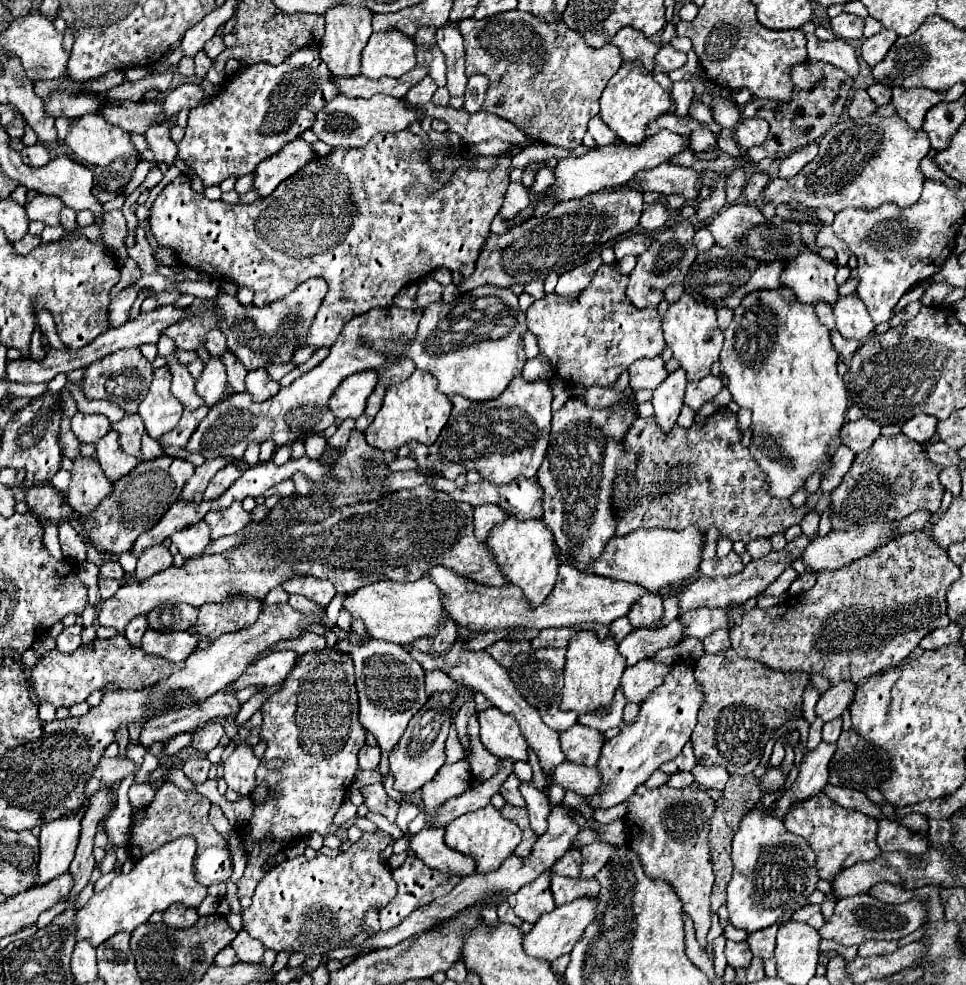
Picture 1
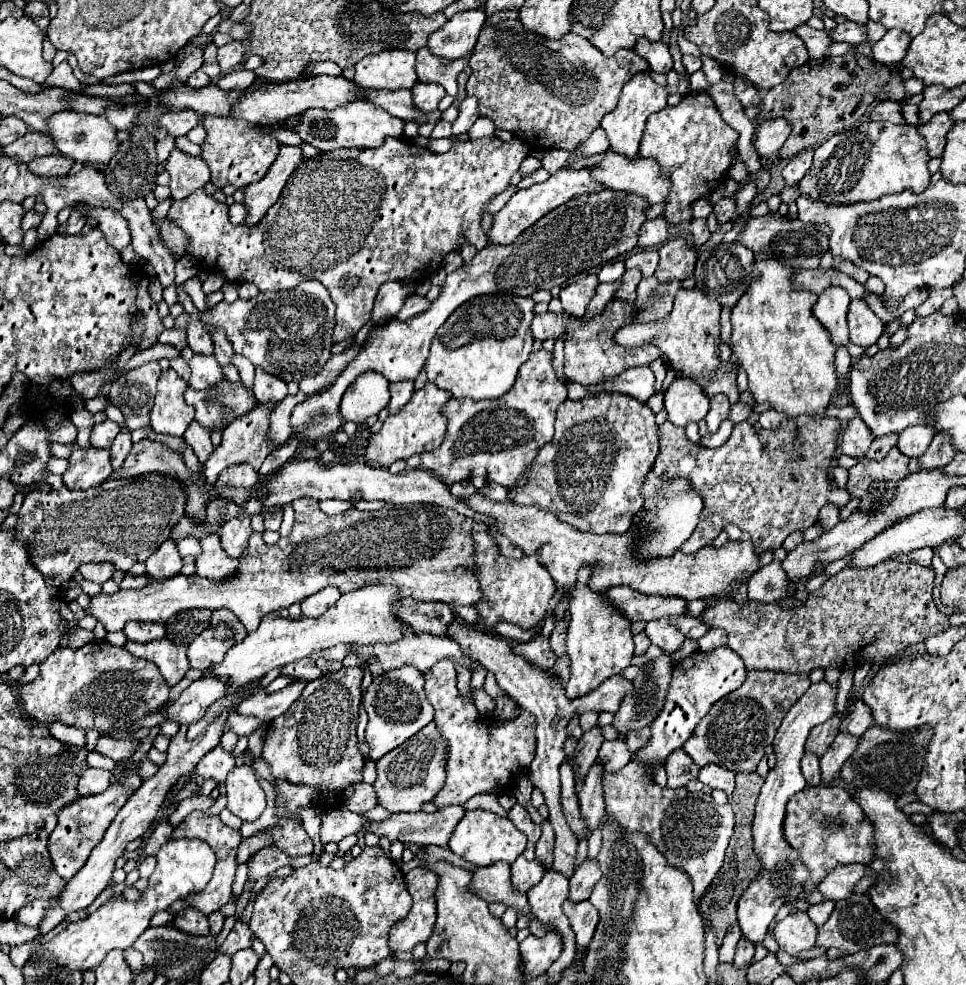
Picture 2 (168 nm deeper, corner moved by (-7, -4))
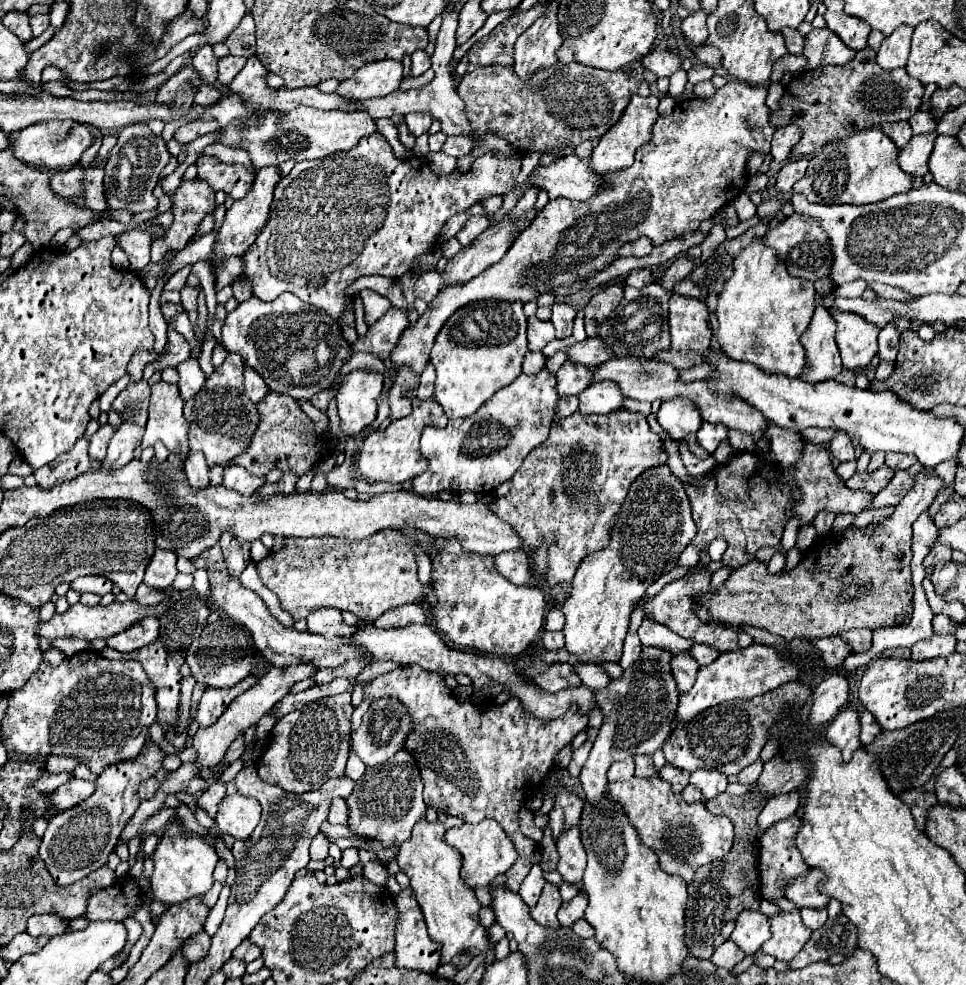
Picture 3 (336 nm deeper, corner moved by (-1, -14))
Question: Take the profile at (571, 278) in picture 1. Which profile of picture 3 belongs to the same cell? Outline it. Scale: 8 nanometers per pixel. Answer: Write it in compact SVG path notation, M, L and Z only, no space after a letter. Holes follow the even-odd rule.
M553 304L553 326L557 330L557 338L567 338L573 332L575 308L571 304Z

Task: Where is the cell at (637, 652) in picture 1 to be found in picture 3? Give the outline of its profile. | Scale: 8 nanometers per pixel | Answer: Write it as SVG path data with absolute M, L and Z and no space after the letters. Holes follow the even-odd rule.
M629 632L625 638L625 646L623 646L623 656L619 660L621 668L629 668L641 654L641 642L639 636L635 632Z

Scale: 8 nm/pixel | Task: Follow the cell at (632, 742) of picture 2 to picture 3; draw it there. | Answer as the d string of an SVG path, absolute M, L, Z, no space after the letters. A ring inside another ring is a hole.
M635 756L635 766L637 766L637 770L635 770L637 776L643 776L643 778L659 776L659 772L657 772L655 766L653 766L651 756Z

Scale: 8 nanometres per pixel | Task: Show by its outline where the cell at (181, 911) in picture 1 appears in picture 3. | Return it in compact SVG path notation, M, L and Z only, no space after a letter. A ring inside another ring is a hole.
M199 932L183 942L183 954L193 964L193 962L203 960L207 956L209 944L211 944L211 936L207 932Z

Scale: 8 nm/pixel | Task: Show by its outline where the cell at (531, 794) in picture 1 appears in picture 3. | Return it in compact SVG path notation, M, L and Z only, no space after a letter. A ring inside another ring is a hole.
M535 864L535 866L531 868L531 872L527 874L527 878L523 880L521 888L519 888L519 896L523 898L523 902L525 902L529 908L533 908L533 906L537 904L537 900L539 900L539 896L541 896L541 890L543 890L543 884L545 884L545 880L543 880L543 870L541 870L539 864Z

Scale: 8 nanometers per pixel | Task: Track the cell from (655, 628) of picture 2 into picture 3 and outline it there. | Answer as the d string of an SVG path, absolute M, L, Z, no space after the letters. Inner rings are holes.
M679 652L673 656L671 660L671 668L673 668L673 676L677 680L677 688L681 694L689 692L693 680L697 678L697 668L699 664L687 654L687 652Z

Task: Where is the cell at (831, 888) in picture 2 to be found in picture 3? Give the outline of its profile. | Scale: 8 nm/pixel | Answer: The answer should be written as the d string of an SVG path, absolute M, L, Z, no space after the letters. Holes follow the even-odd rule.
M811 868L807 872L807 876L789 880L785 884L785 898L791 900L793 904L797 904L799 908L807 906L807 908L815 908L821 910L827 906L829 898L825 898L819 890L817 890L817 882L821 880L823 872L819 872L817 868Z

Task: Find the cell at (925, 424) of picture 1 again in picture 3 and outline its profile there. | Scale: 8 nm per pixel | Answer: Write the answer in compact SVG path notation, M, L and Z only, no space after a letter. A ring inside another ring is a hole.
M889 452L885 456L885 464L893 470L907 470L909 466L913 466L917 462L915 456L909 456L909 454L895 454L895 452Z

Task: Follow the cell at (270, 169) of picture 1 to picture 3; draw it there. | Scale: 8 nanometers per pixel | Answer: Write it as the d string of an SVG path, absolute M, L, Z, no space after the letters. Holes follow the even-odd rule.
M273 166L269 168L261 168L255 176L255 182L251 186L251 190L247 192L245 198L233 202L233 206L227 210L225 214L225 222L223 226L219 228L217 232L217 240L213 244L213 254L215 258L211 260L211 266L215 268L217 264L225 262L229 256L237 256L237 258L243 258L245 250L249 250L249 246L255 242L257 234L261 232L261 228L265 226L267 218L269 218L269 206L271 206L271 200L273 200L273 190L275 190L275 184L279 182L279 170Z

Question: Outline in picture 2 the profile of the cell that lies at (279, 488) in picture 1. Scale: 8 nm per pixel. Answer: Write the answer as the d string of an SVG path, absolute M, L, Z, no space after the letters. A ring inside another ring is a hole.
M297 498L293 502L295 508L295 524L287 538L279 538L277 544L269 546L263 542L259 532L253 532L249 538L249 546L239 558L239 570L231 578L223 582L211 582L209 578L191 574L177 574L163 582L151 582L141 590L119 590L117 594L97 594L91 598L91 606L87 614L99 618L107 632L123 630L129 620L143 622L167 622L171 614L189 608L229 608L247 628L253 632L261 618L269 612L279 612L283 606L291 606L293 602L301 602L303 598L327 588L337 586L341 592L349 592L367 584L393 584L401 590L401 596L413 596L425 602L445 602L453 608L457 606L475 606L479 598L483 598L479 580L475 578L473 558L475 546L471 540L471 524L473 518L459 514L457 510L447 510L441 506L395 506L389 504L381 510L357 510L351 508L345 514L329 516L325 514L317 500L313 498Z

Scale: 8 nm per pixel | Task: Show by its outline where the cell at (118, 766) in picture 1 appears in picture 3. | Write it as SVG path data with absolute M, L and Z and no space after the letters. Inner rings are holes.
M71 778L69 782L61 784L53 796L51 796L51 806L57 810L57 812L63 812L67 808L73 808L75 804L83 802L85 798L89 798L93 794L93 788L95 784L89 782L89 780L77 780L77 778Z

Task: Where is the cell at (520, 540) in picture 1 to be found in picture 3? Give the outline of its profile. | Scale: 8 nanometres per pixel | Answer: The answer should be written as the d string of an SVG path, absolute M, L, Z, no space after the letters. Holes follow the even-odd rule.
M441 550L431 564L431 586L437 596L437 604L431 608L435 630L443 632L457 648L495 656L519 656L531 646L543 628L547 608L539 588L511 584L497 572L490 555Z

